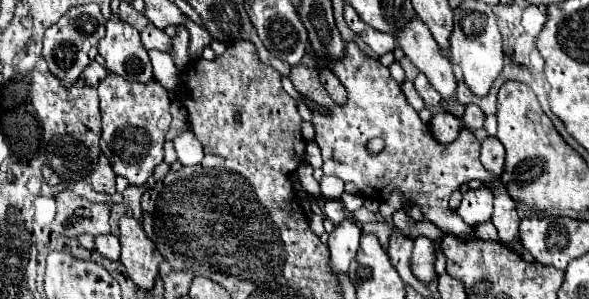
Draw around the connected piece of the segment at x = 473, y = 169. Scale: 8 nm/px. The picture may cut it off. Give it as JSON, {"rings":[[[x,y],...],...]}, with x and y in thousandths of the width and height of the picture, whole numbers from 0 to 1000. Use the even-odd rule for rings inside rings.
{"rings":[[[604,144],[587,151],[587,184],[577,211],[564,217],[567,244],[581,271],[591,304],[587,351],[570,351],[557,331],[550,284],[540,264],[537,197],[530,177],[513,191],[513,211],[496,224],[492,264],[499,291],[520,318],[523,331],[560,365],[560,395],[547,391],[533,371],[533,425],[537,425],[537,478],[547,498],[547,572],[550,585],[577,592],[584,612],[601,612],[618,659],[652,672],[669,632],[679,632],[689,672],[713,686],[720,726],[744,753],[754,779],[795,786],[805,756],[789,746],[764,692],[764,652],[801,599],[815,599],[829,612],[839,599],[818,545],[815,545],[815,478],[798,431],[784,431],[781,458],[764,478],[744,478],[727,418],[713,405],[710,378],[689,344],[689,324],[679,284],[666,264],[659,224],[652,224],[642,197],[618,184]],[[649,458],[652,498],[645,512],[632,512],[621,485],[628,465]]]}

